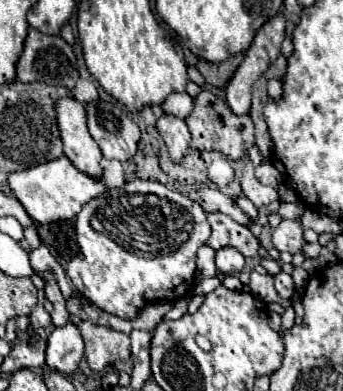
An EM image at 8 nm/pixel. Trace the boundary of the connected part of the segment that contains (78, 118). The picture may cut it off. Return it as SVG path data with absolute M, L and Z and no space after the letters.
M61 98L55 104L57 122L61 130L65 156L73 162L77 170L91 178L101 178L101 150L99 144L91 138L85 120L85 108L75 98Z

